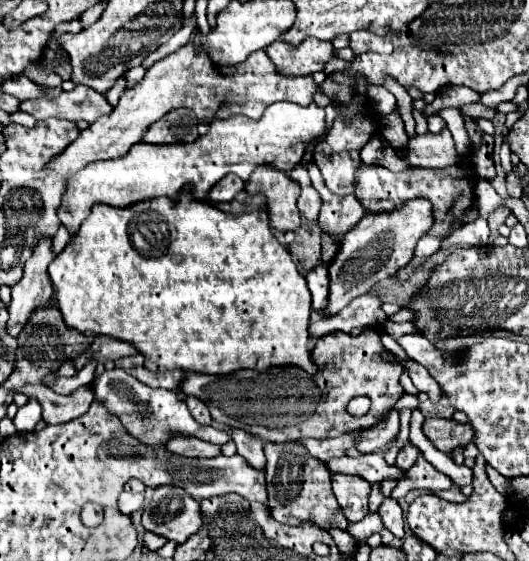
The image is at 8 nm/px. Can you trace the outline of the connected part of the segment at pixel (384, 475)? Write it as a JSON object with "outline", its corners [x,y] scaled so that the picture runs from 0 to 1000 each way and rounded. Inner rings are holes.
{"outline":[[[713,807],[682,811],[675,818],[667,818],[667,815],[645,815],[641,822],[622,822],[618,832],[626,836],[626,843],[679,847],[679,850],[694,854],[705,865],[713,865],[713,861],[720,861],[728,854],[758,857],[766,850],[762,836],[754,836],[750,829],[728,825],[728,818],[720,811],[713,811]]]}

